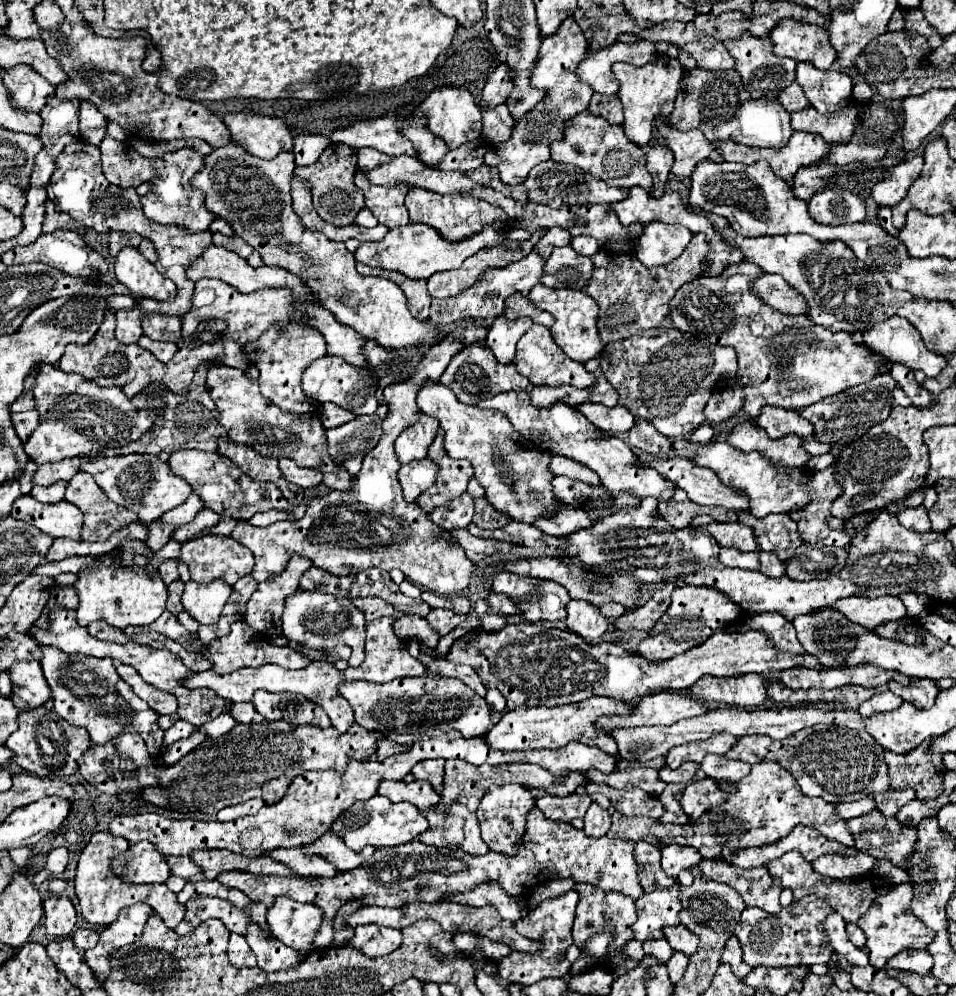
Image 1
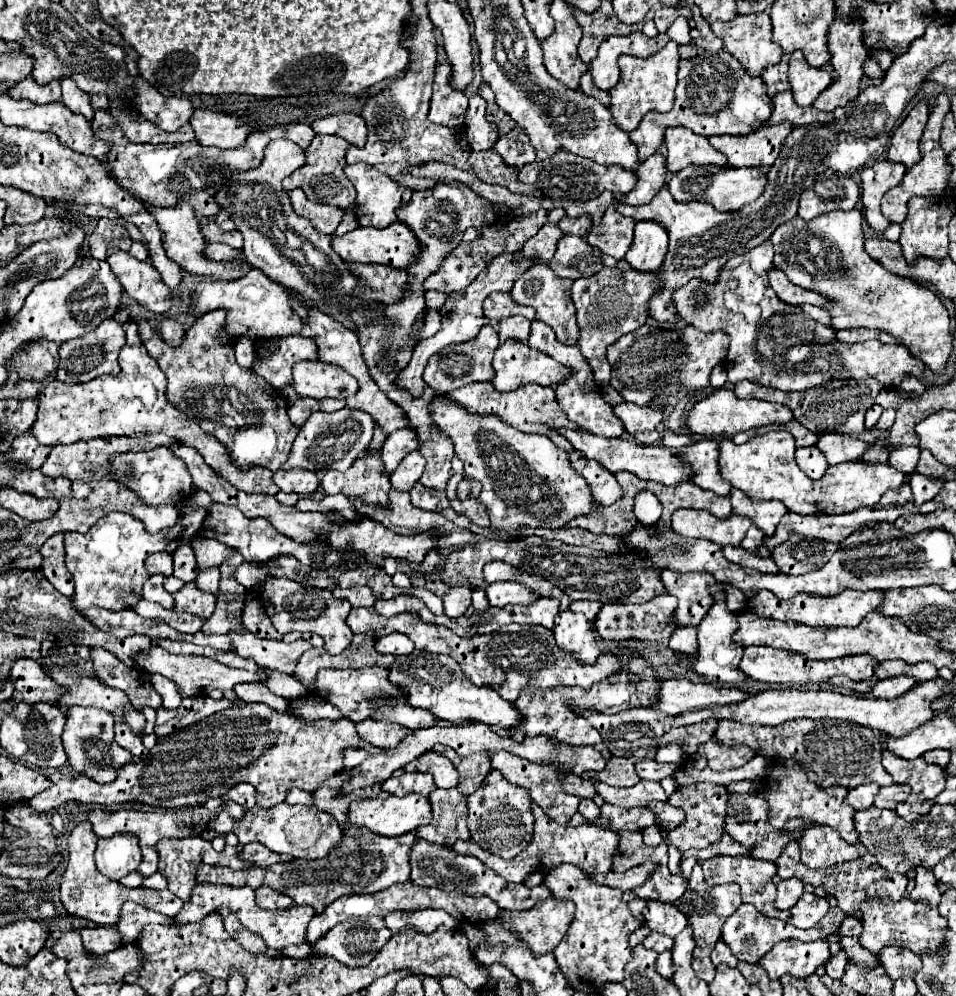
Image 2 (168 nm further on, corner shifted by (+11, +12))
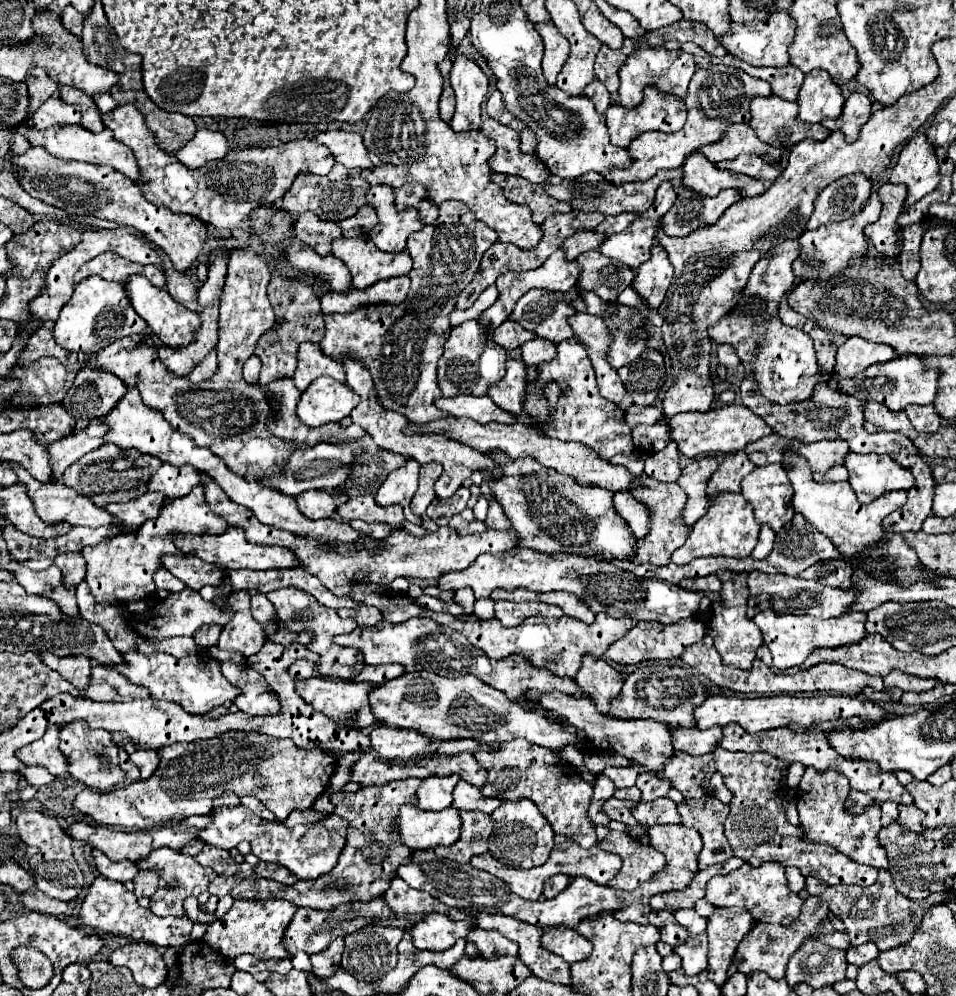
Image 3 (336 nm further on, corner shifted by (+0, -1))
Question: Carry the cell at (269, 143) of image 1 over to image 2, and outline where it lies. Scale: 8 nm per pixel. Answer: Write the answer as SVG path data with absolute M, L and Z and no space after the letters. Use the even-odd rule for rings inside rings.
M196 109L190 119L190 127L194 129L196 141L202 147L220 147L220 149L234 149L240 147L246 139L246 135L252 131L248 125L244 125L238 117L216 113L216 111L204 111Z

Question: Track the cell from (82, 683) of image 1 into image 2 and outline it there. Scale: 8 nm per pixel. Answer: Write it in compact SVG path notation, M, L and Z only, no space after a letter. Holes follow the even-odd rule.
M42 641L42 659L40 659L44 671L48 671L48 675L52 675L52 679L56 679L60 685L66 685L66 695L62 695L62 699L58 701L64 707L72 707L72 705L84 705L84 707L98 707L104 711L114 711L116 707L126 707L126 723L130 725L130 729L136 735L142 735L142 727L144 727L144 717L142 713L134 711L132 705L128 703L128 697L124 695L124 691L116 691L110 687L104 687L94 671L92 671L92 659L90 659L90 649L82 647L82 645L62 645L62 643L52 643L52 641Z

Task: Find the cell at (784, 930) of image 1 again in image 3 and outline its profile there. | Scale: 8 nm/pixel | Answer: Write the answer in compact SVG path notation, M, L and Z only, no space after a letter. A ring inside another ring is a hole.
M807 896L805 902L803 902L803 908L801 908L801 914L799 918L794 920L792 925L785 928L781 924L763 924L763 922L757 922L751 932L739 942L737 950L735 950L735 960L737 960L737 970L743 972L743 974L753 974L753 972L767 972L767 976L779 980L785 976L785 968L787 968L787 962L789 958L793 956L795 950L799 950L799 946L803 944L803 940L807 938L818 937L824 944L831 946L831 948L839 948L843 950L849 950L851 946L849 942L849 936L847 932L839 932L834 930L831 934L819 934L817 930L817 924L819 920L823 920L825 916L829 916L828 905L817 898L817 896Z

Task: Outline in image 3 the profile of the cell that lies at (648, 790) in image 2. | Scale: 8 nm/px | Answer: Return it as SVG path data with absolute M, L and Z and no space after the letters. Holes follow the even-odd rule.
M663 796L659 800L651 800L651 804L639 802L633 812L635 820L643 826L653 826L653 824L679 824L681 816L677 812L677 804L673 804L671 798Z

